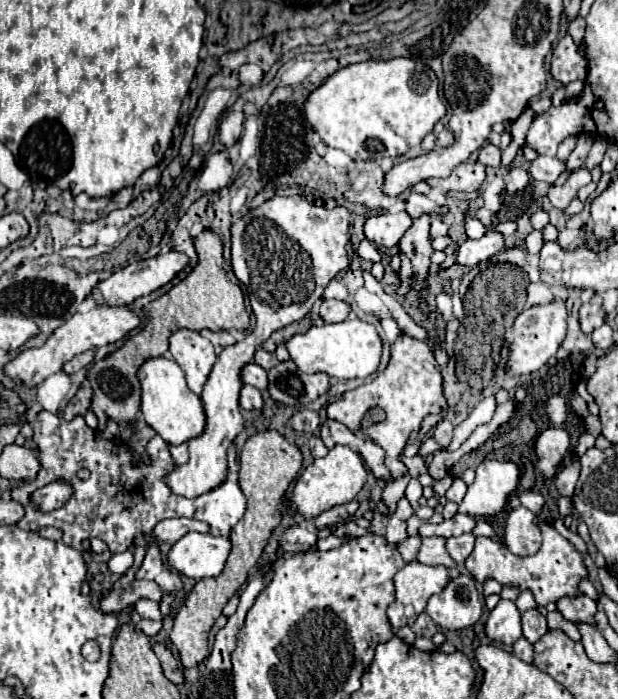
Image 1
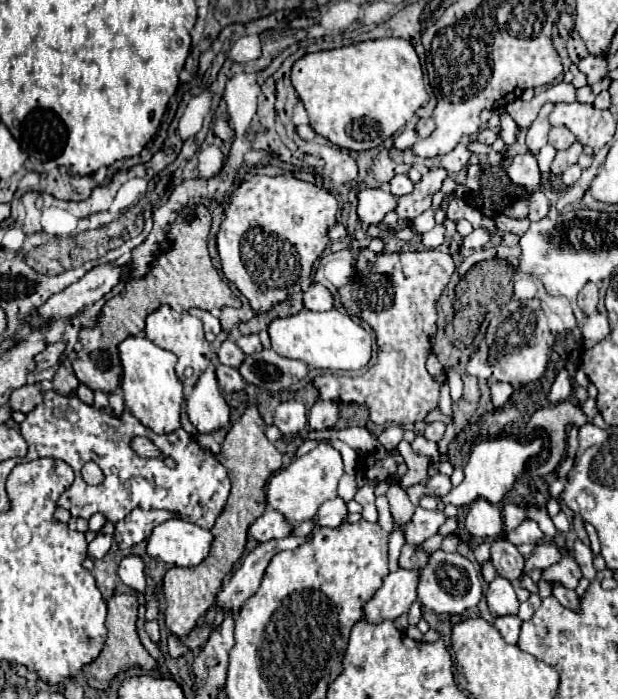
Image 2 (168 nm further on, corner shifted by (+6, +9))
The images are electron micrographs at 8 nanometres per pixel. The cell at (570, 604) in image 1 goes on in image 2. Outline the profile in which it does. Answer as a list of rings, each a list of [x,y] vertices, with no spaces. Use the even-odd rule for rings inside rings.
[[[565,547],[561,549],[561,561],[551,565],[549,571],[543,571],[543,579],[547,583],[553,583],[553,581],[559,581],[563,583],[565,587],[569,589],[575,589],[577,587],[577,581],[581,579],[581,569],[577,565],[577,561],[571,557],[571,551]]]

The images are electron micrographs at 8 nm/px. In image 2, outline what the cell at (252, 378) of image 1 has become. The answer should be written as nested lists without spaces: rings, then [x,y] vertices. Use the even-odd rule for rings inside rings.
[[[221,339],[217,343],[217,359],[219,359],[219,363],[229,365],[229,367],[239,367],[243,357],[245,357],[245,353],[241,353],[241,349],[233,341]]]

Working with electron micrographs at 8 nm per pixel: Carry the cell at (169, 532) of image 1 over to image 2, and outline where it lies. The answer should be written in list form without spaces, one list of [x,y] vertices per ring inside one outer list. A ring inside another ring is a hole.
[[[133,509],[125,519],[117,521],[115,525],[115,541],[121,549],[129,549],[135,543],[141,543],[145,537],[149,537],[149,533],[153,531],[153,527],[157,527],[159,523],[167,521],[175,517],[169,511],[143,511],[143,509]]]

